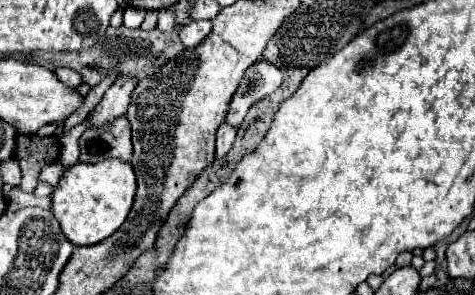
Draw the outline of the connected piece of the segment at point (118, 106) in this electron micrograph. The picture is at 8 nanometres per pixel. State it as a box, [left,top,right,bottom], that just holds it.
[90,75,138,125]

